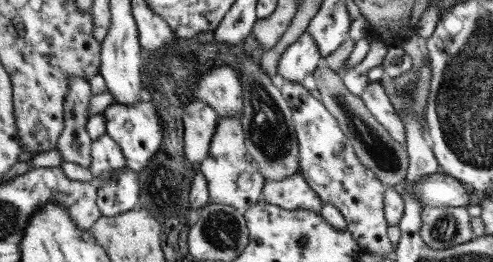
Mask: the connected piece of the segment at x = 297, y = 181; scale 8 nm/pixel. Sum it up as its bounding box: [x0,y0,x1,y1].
[260,173,323,215]

